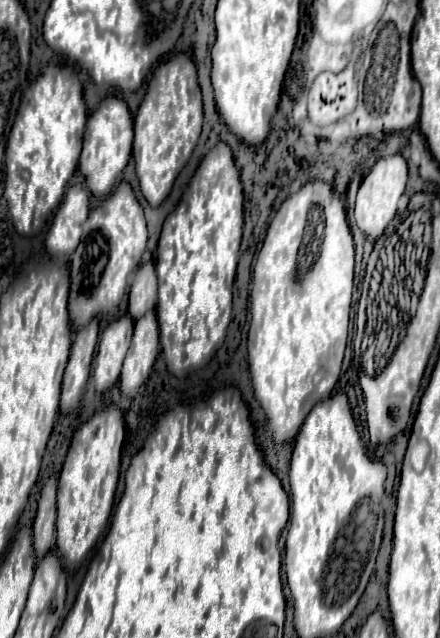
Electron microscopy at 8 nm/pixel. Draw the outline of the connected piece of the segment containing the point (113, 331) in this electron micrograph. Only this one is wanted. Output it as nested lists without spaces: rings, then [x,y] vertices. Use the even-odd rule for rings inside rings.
[[[120,316],[104,328],[94,362],[94,386],[98,392],[104,392],[118,382],[122,360],[132,340],[132,330],[134,320],[130,316]]]

